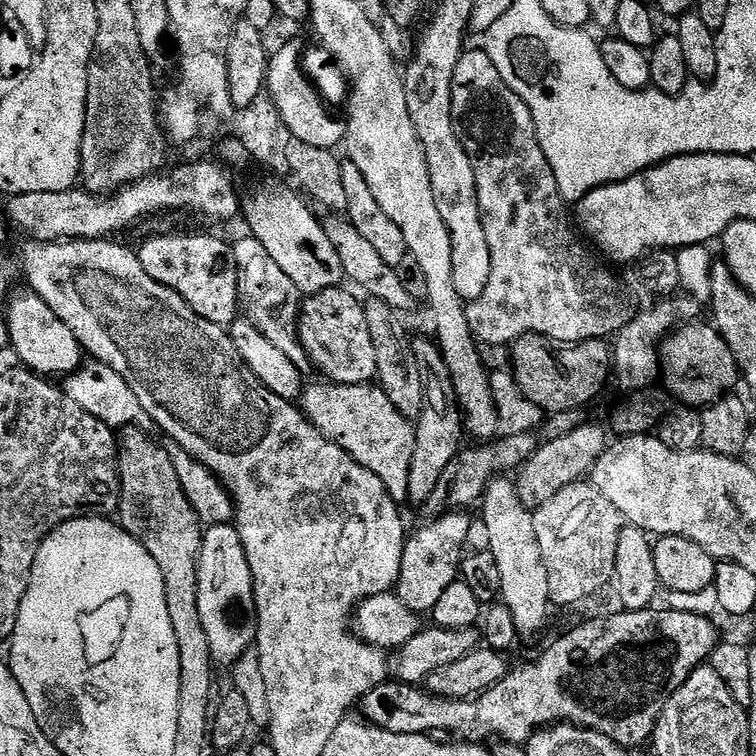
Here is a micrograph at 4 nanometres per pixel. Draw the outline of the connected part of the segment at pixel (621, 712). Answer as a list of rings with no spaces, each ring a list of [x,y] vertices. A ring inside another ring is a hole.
[[[659,607],[643,608],[637,612],[626,612],[616,610],[613,616],[604,616],[601,620],[588,620],[585,624],[580,624],[577,628],[560,636],[548,650],[537,660],[536,664],[528,664],[525,668],[513,667],[505,676],[501,684],[496,684],[488,692],[471,700],[447,700],[441,696],[434,696],[423,687],[414,684],[401,684],[399,680],[392,678],[383,684],[379,684],[370,694],[366,694],[360,699],[358,712],[367,723],[373,724],[375,728],[386,730],[390,734],[440,734],[436,732],[449,732],[449,737],[459,738],[464,742],[489,742],[495,736],[505,736],[503,739],[507,743],[515,746],[527,745],[528,741],[536,735],[537,732],[549,727],[559,725],[561,722],[567,722],[578,728],[592,728],[595,732],[606,734],[614,742],[621,744],[623,748],[635,750],[640,743],[651,741],[652,732],[656,728],[658,718],[664,713],[664,707],[670,702],[670,698],[690,678],[690,674],[695,668],[701,667],[711,657],[712,651],[716,649],[718,637],[716,637],[716,628],[712,625],[713,621],[706,616],[690,614],[689,612],[680,612],[677,608],[665,607],[665,612],[659,612]]]

